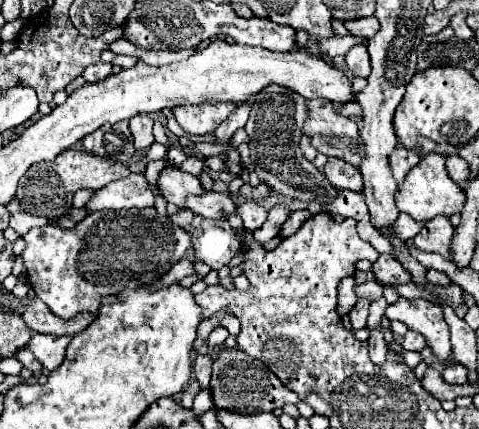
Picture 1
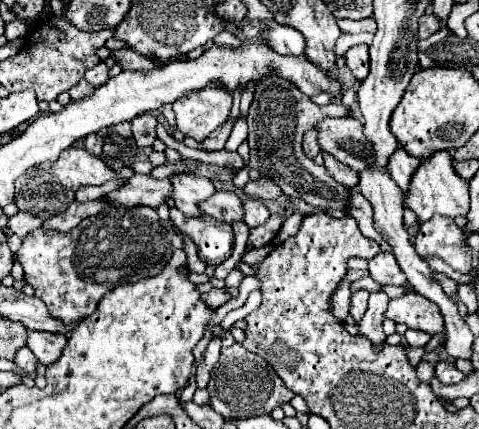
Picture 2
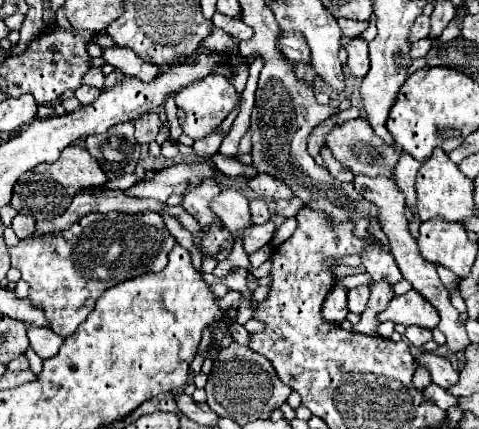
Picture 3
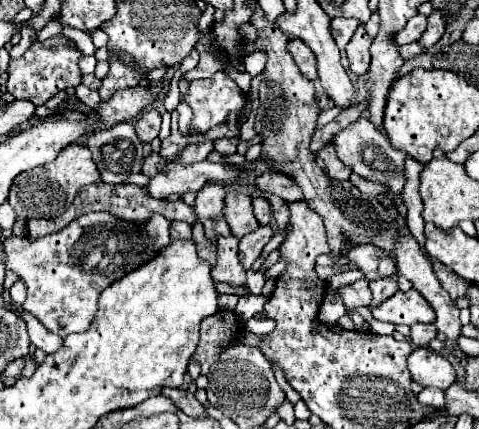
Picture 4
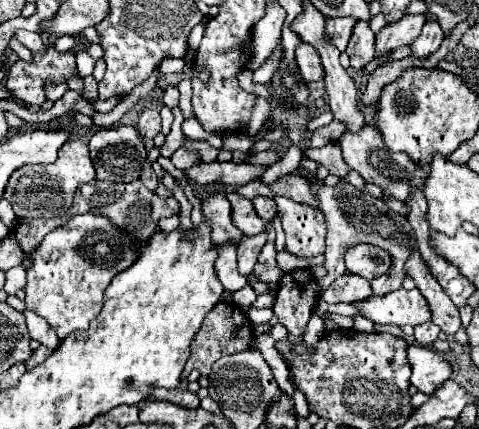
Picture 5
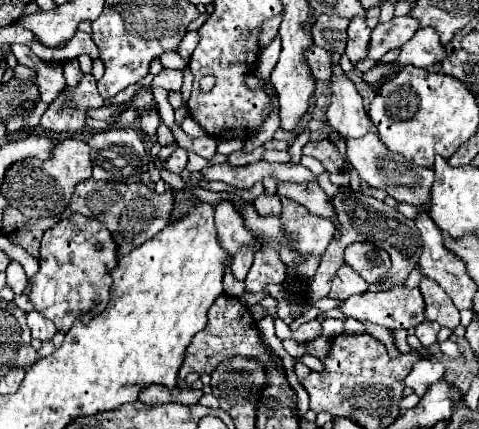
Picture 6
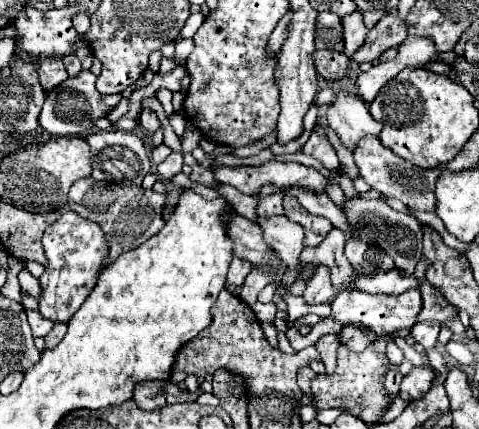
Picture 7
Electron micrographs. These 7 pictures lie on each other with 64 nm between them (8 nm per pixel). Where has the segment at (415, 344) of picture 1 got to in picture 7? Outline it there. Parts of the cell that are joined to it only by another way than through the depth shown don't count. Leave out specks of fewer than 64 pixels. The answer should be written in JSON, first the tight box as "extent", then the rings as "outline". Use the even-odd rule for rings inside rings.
{"extent":[412,322,440,348],"outline":[[[418,322],[412,328],[412,336],[416,338],[418,344],[422,344],[424,348],[434,348],[438,342],[438,332],[440,332],[440,324],[436,322]]]}

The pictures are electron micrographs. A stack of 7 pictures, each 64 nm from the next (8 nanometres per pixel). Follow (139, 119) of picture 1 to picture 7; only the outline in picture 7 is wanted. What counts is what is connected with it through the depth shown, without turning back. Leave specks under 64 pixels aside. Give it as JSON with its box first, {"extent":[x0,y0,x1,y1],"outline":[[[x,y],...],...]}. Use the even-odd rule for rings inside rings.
{"extent":[140,108,160,132],"outline":[[[148,108],[142,110],[142,114],[140,114],[140,124],[142,124],[148,132],[156,132],[156,130],[160,128],[160,122],[158,122],[158,118],[156,118],[156,112],[152,112],[152,110],[148,110]]]}

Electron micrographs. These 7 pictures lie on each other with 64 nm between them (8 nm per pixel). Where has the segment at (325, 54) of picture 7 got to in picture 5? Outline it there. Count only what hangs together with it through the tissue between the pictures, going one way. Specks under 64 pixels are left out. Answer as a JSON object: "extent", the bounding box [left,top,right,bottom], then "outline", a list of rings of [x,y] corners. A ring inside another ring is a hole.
{"extent":[296,44,324,84],"outline":[[[298,44],[296,46],[296,64],[300,68],[300,74],[302,78],[310,84],[310,82],[316,82],[316,80],[322,80],[324,74],[322,74],[322,68],[320,68],[320,58],[316,56],[316,50],[308,44]]]}

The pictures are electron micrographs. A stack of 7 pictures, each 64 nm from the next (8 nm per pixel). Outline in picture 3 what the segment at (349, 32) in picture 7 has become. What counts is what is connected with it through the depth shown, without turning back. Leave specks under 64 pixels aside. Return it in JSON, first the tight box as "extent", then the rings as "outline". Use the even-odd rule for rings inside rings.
{"extent":[346,38,370,78],"outline":[[[354,38],[348,46],[346,46],[346,52],[348,52],[348,68],[352,70],[354,76],[358,78],[364,78],[368,74],[368,68],[370,68],[370,60],[368,60],[368,42],[362,40],[362,38]]]}

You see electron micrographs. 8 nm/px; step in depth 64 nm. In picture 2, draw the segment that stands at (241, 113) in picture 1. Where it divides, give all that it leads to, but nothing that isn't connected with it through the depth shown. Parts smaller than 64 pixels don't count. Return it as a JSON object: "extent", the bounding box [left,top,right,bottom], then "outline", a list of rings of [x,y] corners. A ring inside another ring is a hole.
{"extent":[202,118,238,150],"outline":[[[230,118],[230,120],[226,120],[220,128],[216,128],[216,130],[212,132],[212,136],[208,136],[208,138],[202,142],[204,150],[222,150],[224,144],[226,144],[226,140],[228,140],[228,136],[230,136],[230,132],[232,132],[232,126],[234,126],[236,120],[238,120],[238,118]]]}

